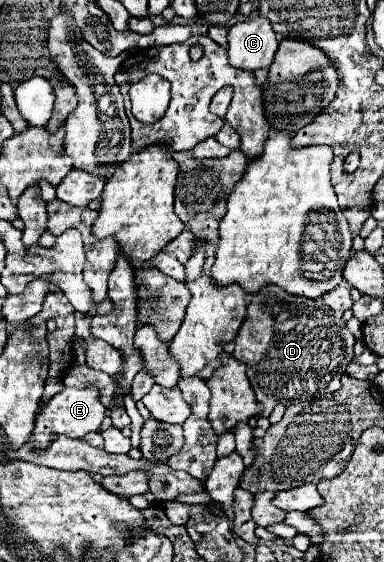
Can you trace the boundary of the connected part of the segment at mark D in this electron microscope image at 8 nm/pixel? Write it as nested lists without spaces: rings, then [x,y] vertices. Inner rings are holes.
[[[268,285],[268,289],[262,289],[258,295],[250,297],[248,317],[238,331],[232,355],[248,367],[248,379],[258,403],[262,403],[264,407],[264,417],[270,417],[278,403],[290,405],[296,401],[320,399],[340,389],[340,379],[354,359],[356,341],[348,331],[342,315],[336,315],[322,305],[322,301],[310,301],[304,297],[282,293],[278,285]]]

